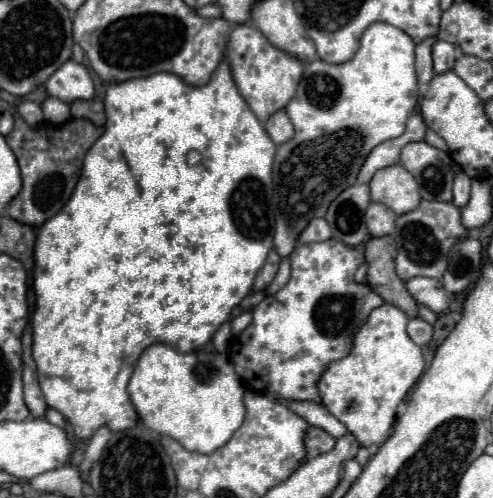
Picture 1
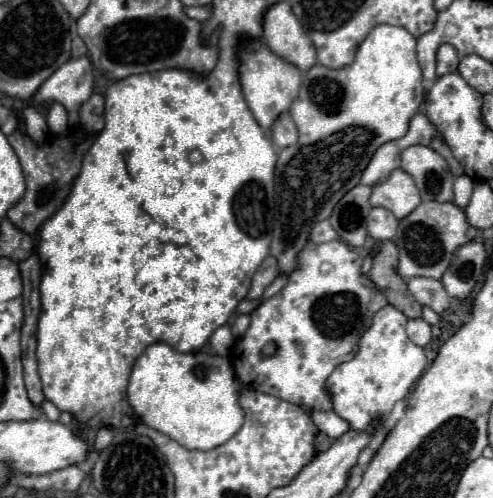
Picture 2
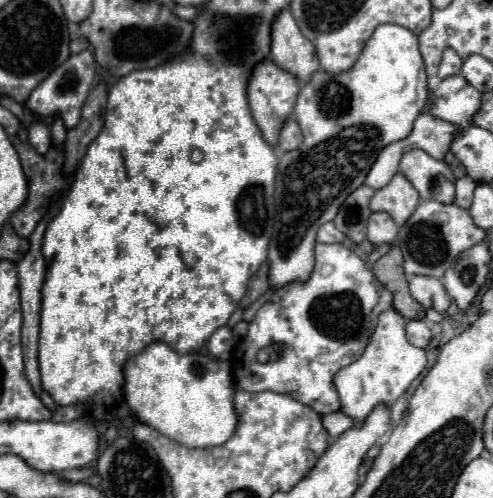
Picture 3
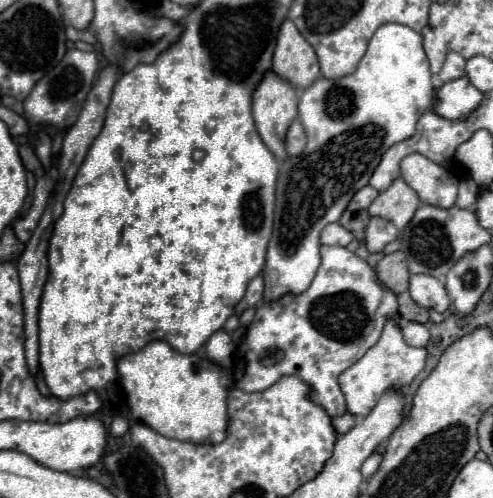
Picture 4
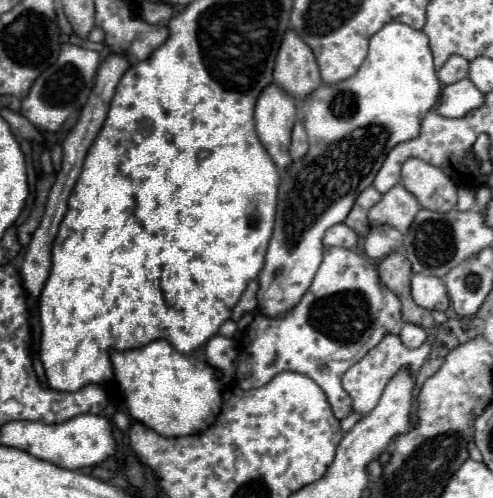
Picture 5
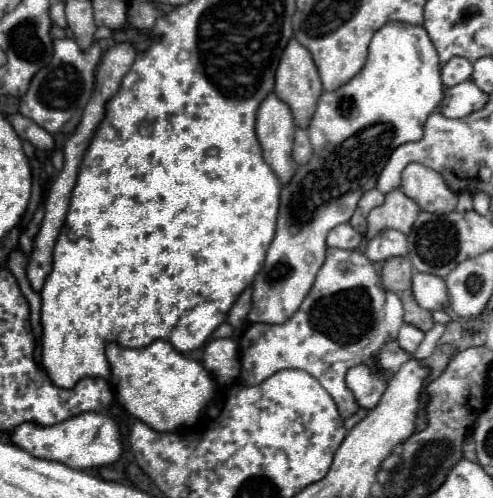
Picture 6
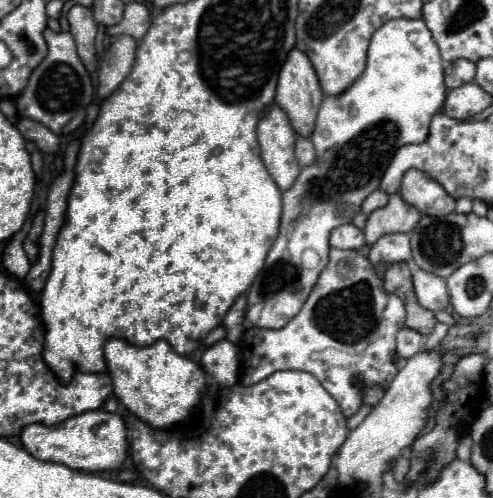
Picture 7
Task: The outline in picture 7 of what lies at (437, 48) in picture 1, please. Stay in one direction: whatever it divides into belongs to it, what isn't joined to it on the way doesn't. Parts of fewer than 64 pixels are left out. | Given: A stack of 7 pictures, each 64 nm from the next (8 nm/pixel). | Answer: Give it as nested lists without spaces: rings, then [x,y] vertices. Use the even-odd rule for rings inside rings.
[[[456,60],[448,70],[446,70],[446,86],[448,88],[458,88],[462,84],[472,82],[476,76],[476,64],[468,60]]]

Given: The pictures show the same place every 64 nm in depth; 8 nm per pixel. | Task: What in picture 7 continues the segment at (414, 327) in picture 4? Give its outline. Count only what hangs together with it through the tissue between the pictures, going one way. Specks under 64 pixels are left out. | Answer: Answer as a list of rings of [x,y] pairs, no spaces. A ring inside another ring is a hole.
[[[402,328],[398,332],[398,338],[396,338],[396,352],[400,358],[408,360],[412,358],[416,352],[420,352],[420,346],[422,346],[422,334],[418,334],[416,330],[410,330],[410,328]]]

